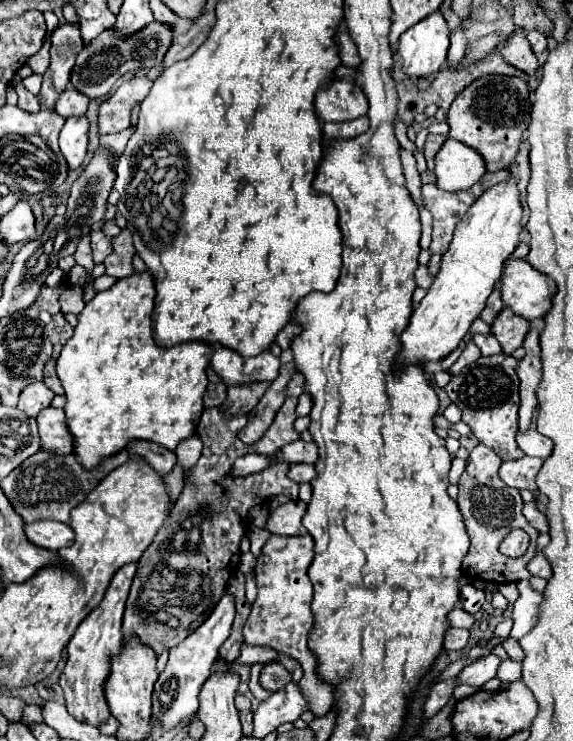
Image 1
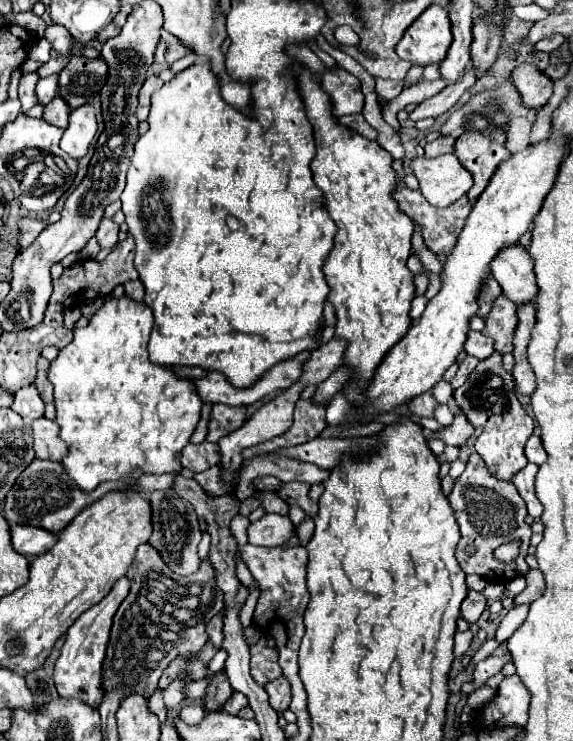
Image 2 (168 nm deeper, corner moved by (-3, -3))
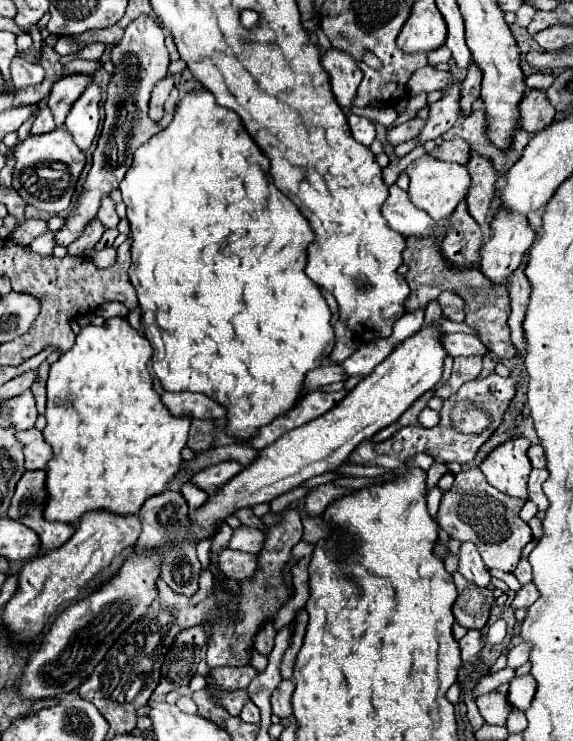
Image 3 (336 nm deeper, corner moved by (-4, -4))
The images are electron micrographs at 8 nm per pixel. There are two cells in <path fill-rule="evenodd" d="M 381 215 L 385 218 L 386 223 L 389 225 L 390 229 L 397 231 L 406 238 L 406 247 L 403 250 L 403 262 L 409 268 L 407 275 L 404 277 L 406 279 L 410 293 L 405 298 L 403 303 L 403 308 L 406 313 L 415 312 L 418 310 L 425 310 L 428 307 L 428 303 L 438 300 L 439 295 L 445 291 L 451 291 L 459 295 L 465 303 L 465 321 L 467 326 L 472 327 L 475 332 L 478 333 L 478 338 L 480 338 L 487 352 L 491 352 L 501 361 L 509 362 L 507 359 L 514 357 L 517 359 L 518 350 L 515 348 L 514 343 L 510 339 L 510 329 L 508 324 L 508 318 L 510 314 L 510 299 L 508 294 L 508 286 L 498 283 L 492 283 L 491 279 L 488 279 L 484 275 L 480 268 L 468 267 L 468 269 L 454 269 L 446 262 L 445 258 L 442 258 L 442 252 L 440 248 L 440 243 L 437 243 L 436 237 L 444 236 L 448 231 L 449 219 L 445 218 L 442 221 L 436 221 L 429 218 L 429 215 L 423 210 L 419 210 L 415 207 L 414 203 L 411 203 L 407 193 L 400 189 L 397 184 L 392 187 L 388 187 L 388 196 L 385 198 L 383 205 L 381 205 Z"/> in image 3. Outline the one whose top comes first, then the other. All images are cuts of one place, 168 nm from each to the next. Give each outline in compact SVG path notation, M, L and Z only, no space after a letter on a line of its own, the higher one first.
M397 184L388 187L388 196L381 205L381 215L390 229L397 231L403 237L409 236L444 236L448 231L449 219L436 221L429 218L423 210L411 203L407 193Z
M433 235L407 237L402 256L403 262L409 268L404 277L410 289L403 303L406 313L425 310L428 303L438 300L441 293L451 291L463 299L464 323L478 333L478 338L485 345L487 352L493 353L499 360L505 362L509 362L507 359L511 357L517 359L518 350L510 339L508 324L510 299L507 285L492 283L480 268L454 269L445 258L442 258L440 243L437 243L437 238Z

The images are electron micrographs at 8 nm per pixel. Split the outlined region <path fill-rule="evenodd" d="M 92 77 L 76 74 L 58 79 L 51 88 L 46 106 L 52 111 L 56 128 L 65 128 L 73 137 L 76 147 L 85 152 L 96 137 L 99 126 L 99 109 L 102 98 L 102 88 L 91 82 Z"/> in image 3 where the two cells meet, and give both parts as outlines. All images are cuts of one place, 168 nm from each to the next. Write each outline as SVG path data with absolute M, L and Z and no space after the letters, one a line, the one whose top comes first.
M76 74L58 79L51 88L46 106L52 111L56 128L64 128L67 114L75 100L81 95L88 84L91 84L92 77L83 74Z
M97 83L88 84L67 114L64 128L73 137L76 147L85 152L96 137L99 126L99 109L102 88Z

